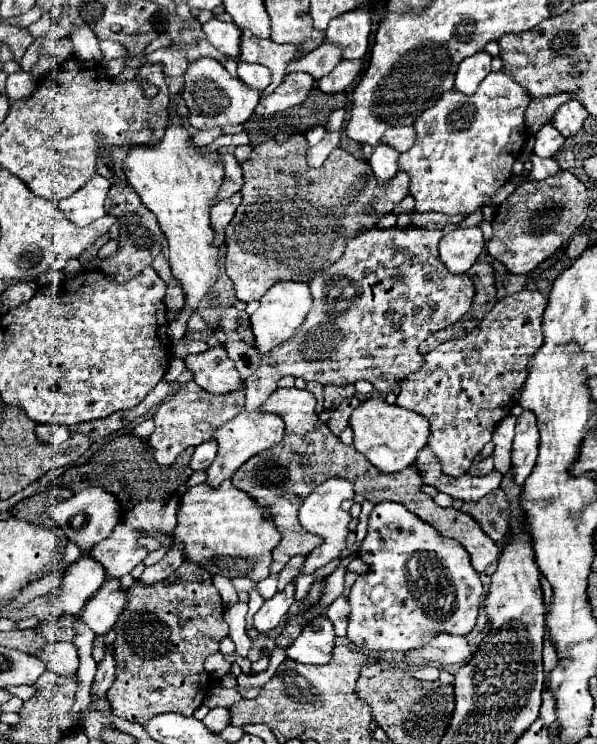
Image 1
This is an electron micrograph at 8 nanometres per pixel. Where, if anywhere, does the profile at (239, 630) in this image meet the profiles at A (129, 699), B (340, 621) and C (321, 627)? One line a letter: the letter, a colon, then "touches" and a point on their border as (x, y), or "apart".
A: touches (225, 621)
B: apart
C: apart

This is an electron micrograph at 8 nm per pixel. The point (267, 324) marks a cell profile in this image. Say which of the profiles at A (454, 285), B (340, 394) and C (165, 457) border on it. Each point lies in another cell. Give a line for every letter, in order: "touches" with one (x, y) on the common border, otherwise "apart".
A: touches (299, 326)
B: apart
C: apart

